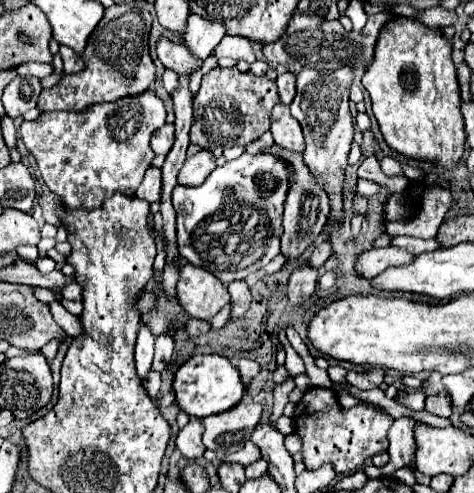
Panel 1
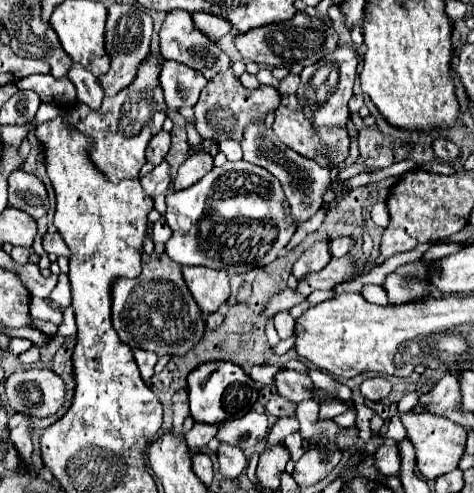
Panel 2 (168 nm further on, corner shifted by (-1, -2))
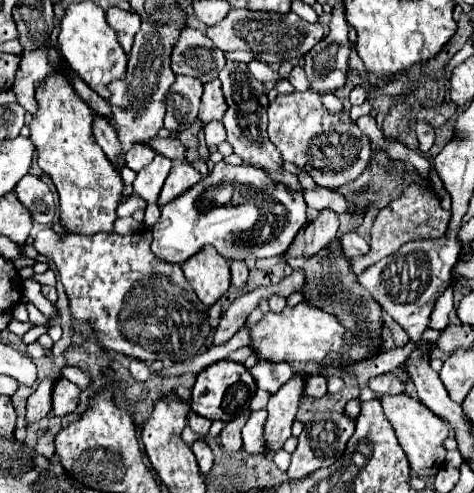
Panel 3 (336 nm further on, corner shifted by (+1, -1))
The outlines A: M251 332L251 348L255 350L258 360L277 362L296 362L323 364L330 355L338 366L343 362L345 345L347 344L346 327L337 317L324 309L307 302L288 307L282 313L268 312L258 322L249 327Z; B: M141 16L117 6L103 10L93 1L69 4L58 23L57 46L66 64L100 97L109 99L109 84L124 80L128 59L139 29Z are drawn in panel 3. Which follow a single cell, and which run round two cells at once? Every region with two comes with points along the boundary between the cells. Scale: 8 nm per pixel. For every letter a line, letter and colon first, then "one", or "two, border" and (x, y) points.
A: one
B: two, border (105, 10), (105, 20), (115, 33), (117, 42), (128, 56)

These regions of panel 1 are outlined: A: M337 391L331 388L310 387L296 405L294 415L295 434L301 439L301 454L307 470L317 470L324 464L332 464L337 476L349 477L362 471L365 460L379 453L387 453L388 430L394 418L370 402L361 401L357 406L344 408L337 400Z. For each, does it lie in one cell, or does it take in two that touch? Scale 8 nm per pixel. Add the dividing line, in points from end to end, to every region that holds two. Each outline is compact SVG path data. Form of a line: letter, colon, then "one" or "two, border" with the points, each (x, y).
A: one

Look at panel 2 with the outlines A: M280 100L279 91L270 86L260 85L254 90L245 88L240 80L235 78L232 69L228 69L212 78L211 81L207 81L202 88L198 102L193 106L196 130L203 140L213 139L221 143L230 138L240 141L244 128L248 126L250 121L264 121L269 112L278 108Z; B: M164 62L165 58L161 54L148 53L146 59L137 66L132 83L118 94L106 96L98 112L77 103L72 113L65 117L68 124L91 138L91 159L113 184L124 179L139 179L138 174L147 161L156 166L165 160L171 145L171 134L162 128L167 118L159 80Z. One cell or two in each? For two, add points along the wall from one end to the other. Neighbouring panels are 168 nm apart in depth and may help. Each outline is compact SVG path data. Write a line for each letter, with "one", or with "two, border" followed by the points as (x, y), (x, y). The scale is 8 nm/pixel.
A: one
B: two, border (162, 130), (148, 142), (144, 152), (146, 161)

